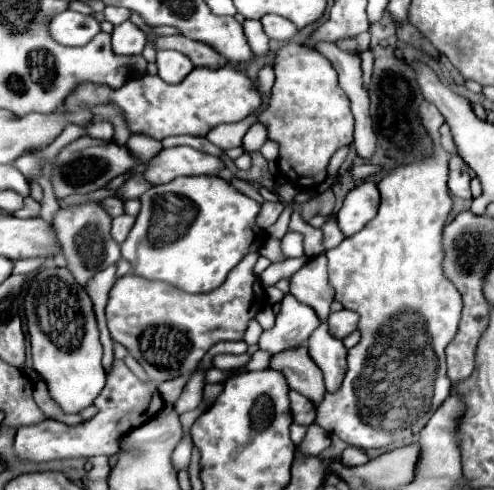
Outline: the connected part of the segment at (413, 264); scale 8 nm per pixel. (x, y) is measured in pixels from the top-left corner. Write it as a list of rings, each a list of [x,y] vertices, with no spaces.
[[[421,101],[421,109],[419,109],[419,117],[421,117],[421,125],[425,125],[425,131],[429,133],[429,137],[433,137],[433,157],[429,157],[429,161],[417,161],[413,165],[397,165],[395,169],[391,169],[381,181],[379,181],[379,193],[381,193],[381,207],[375,215],[375,219],[371,219],[359,233],[355,233],[353,237],[347,237],[339,247],[327,251],[327,273],[329,273],[329,283],[335,289],[335,299],[345,307],[351,309],[359,315],[359,325],[357,329],[361,331],[361,343],[357,343],[353,349],[349,349],[349,369],[345,375],[345,381],[341,385],[341,389],[337,393],[327,393],[323,403],[317,409],[317,419],[315,423],[321,425],[327,433],[337,435],[341,441],[357,447],[357,449],[377,449],[377,447],[385,447],[391,441],[401,441],[401,439],[411,439],[417,437],[419,431],[427,425],[429,417],[437,411],[437,407],[441,405],[441,401],[445,401],[445,397],[449,397],[451,391],[451,381],[447,377],[447,365],[445,365],[445,347],[447,343],[455,337],[457,333],[457,325],[461,319],[461,295],[457,293],[455,285],[447,281],[445,273],[443,273],[443,229],[445,229],[445,221],[453,209],[453,199],[449,193],[449,159],[451,155],[445,151],[445,147],[441,145],[441,133],[439,127],[445,123],[445,119],[441,117],[441,113],[437,113],[437,107],[431,105],[429,101]]]

